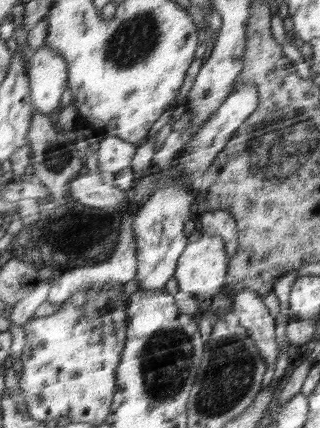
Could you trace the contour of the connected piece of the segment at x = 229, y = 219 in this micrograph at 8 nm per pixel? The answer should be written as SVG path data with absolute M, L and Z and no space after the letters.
M211 210L201 215L199 227L210 236L225 238L230 259L238 253L238 218L227 210Z

